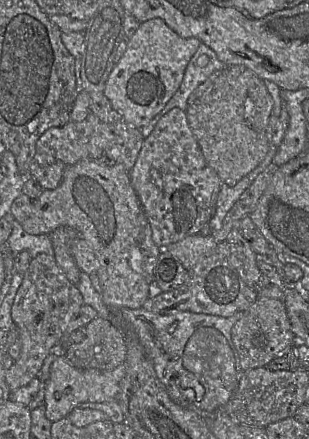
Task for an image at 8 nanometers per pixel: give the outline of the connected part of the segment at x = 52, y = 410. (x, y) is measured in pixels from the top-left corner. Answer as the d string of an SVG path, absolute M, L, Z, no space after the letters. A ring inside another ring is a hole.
M59 355L53 361L50 369L48 380L45 382L45 407L46 417L51 422L57 422L63 418L66 418L76 407L84 402L103 403L107 401L117 401L117 396L120 392L120 383L126 373L125 362L120 364L113 370L97 370L97 369L77 369L72 366L66 355Z

